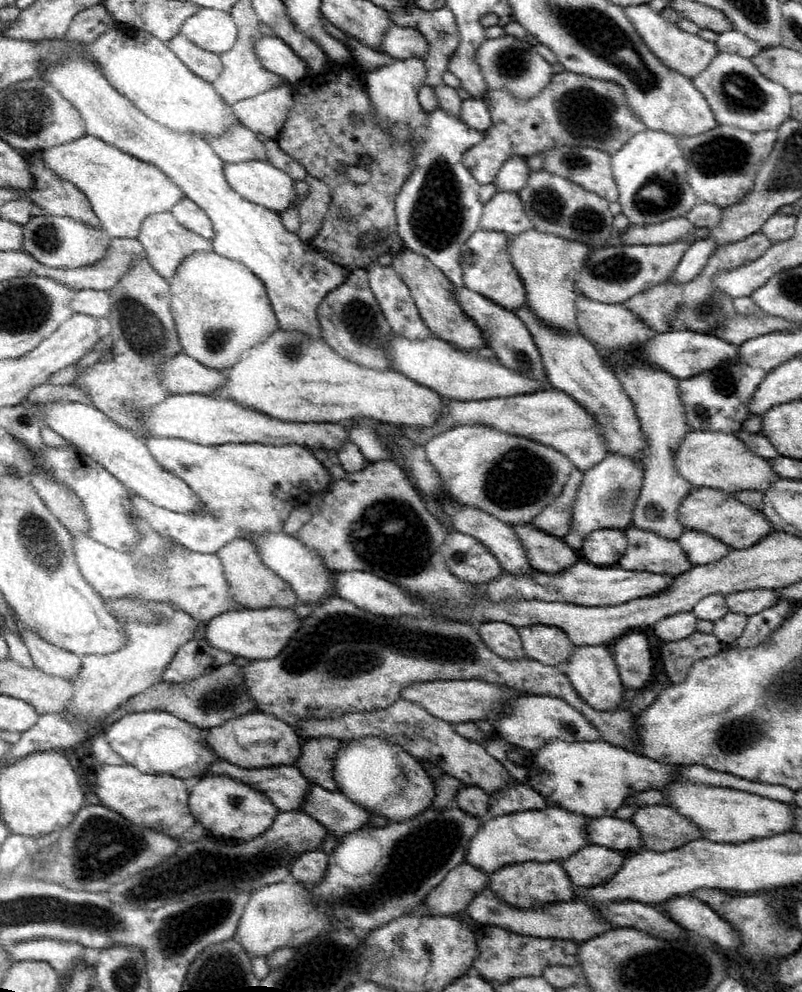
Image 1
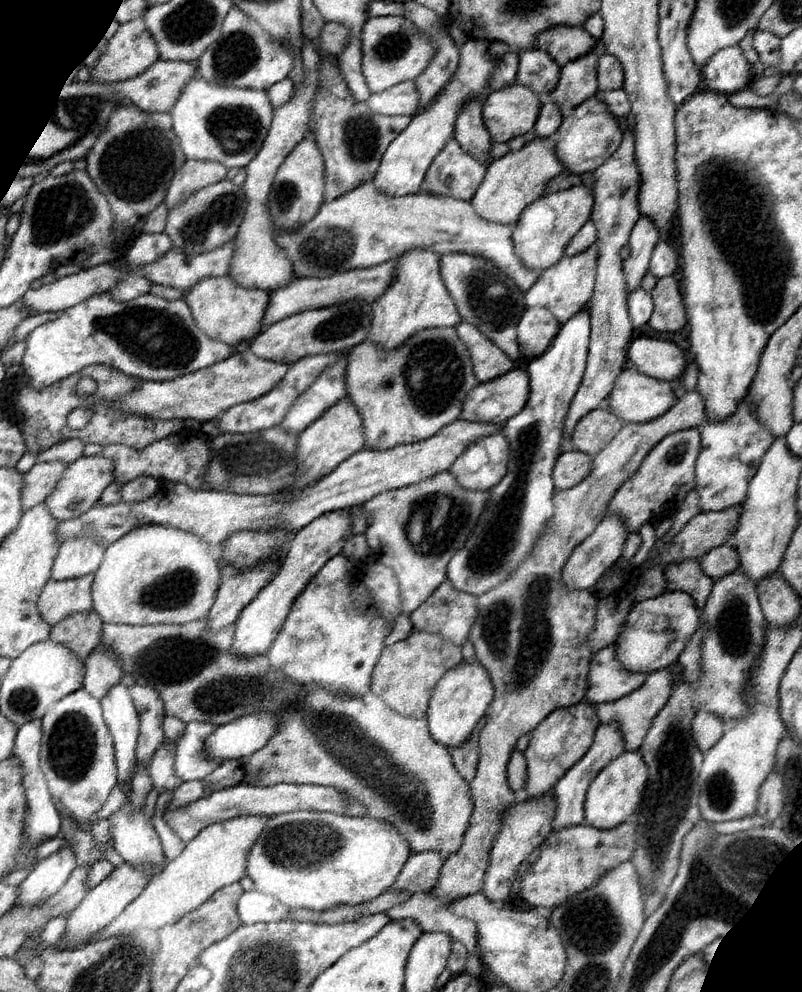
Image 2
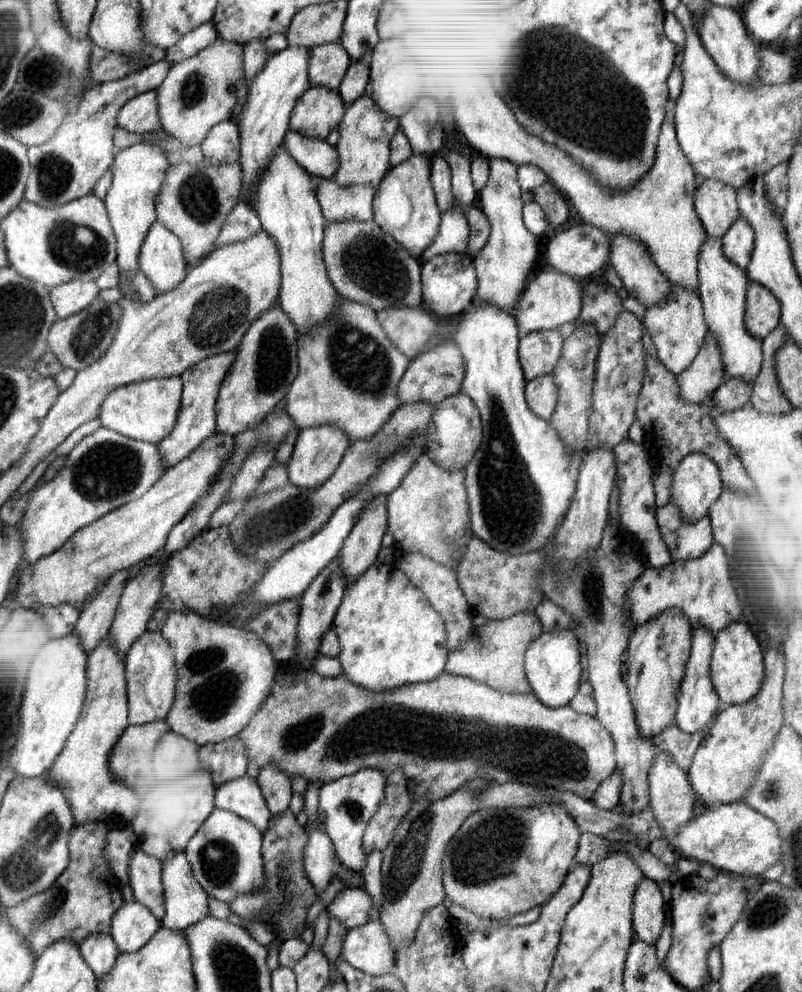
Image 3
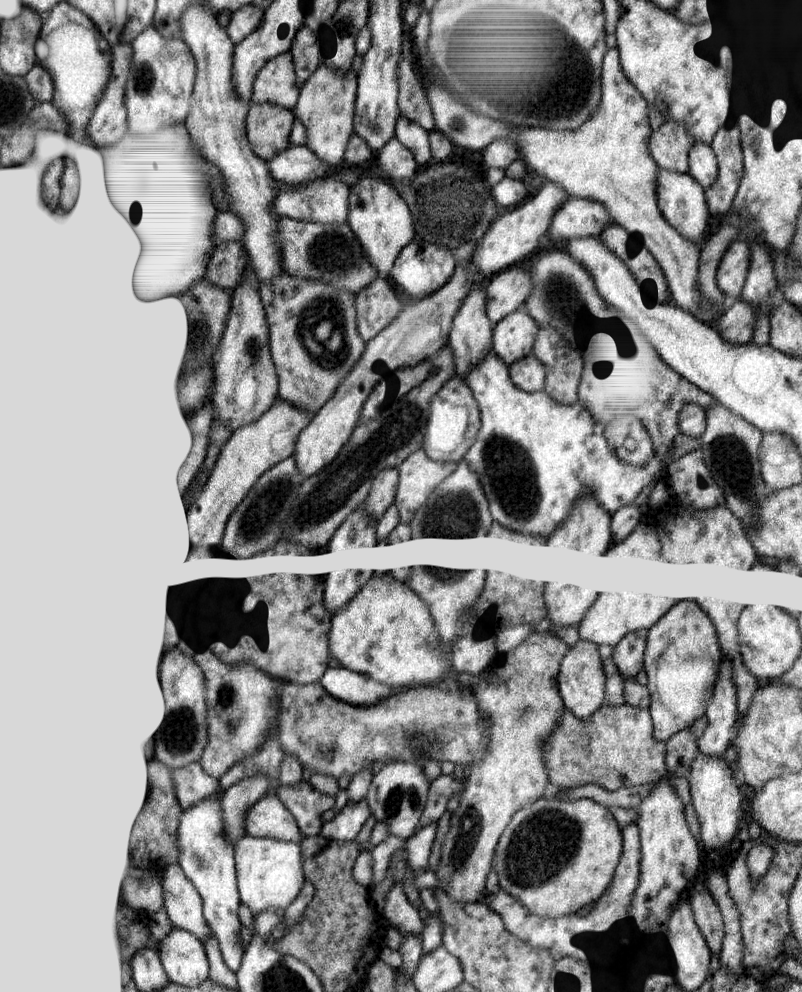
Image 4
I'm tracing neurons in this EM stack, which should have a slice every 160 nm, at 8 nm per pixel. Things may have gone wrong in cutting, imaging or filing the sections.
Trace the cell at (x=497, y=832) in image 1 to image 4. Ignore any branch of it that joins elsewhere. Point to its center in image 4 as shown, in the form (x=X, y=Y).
(x=682, y=202)

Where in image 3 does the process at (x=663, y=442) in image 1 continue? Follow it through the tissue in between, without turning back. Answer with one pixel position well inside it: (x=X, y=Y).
(x=208, y=315)

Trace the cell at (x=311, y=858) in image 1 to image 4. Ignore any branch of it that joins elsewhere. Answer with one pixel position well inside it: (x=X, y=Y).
(x=780, y=462)

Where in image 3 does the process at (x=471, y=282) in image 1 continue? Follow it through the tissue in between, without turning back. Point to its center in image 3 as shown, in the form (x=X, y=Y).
(x=147, y=412)

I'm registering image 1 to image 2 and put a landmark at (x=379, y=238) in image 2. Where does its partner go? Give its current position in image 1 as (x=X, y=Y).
(x=625, y=367)

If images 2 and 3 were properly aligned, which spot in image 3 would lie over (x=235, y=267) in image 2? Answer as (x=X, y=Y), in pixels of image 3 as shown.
(x=147, y=372)

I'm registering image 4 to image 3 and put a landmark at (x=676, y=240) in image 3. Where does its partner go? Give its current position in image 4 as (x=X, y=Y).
(x=641, y=196)

